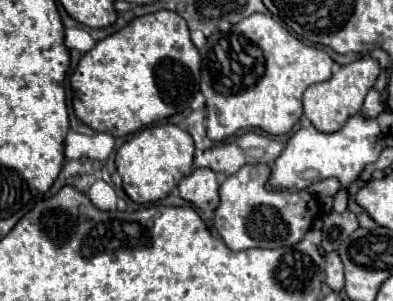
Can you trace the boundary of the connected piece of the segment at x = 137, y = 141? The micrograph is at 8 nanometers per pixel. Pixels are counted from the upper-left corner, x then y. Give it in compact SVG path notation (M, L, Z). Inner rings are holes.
M164 123L138 131L116 151L116 171L122 177L126 195L136 203L152 203L164 199L182 177L192 173L194 141L188 131L178 125Z

